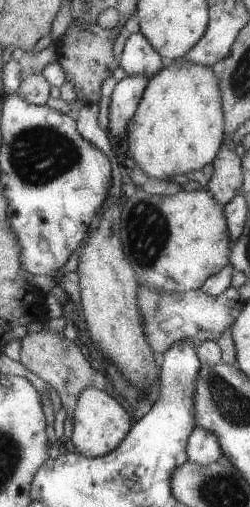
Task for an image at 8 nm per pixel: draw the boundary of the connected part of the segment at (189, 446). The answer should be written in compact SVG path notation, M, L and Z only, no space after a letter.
M194 428L186 442L187 461L197 466L205 467L215 461L220 460L220 446L216 441L216 436L208 433L204 428Z

